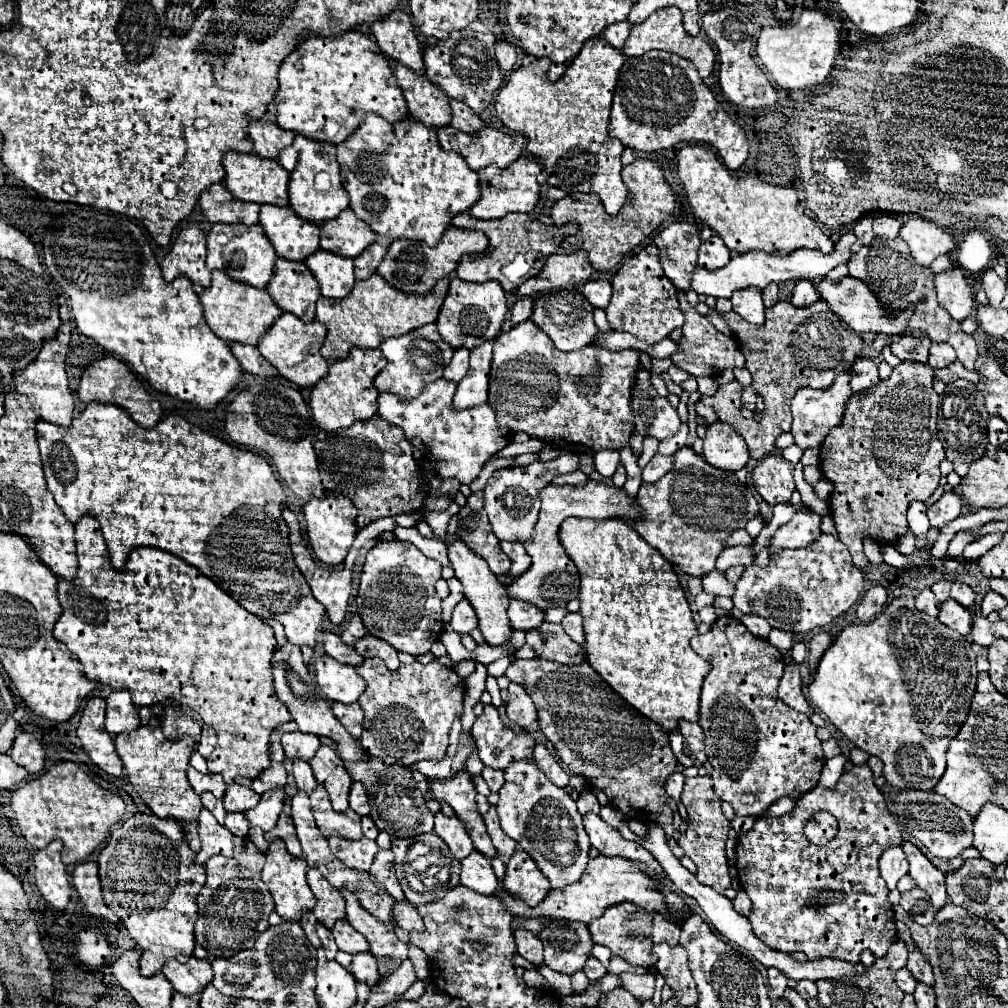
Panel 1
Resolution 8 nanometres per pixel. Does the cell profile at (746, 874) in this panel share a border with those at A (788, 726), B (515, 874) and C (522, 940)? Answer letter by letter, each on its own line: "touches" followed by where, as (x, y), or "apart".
A: touches (806, 791)
B: apart
C: apart

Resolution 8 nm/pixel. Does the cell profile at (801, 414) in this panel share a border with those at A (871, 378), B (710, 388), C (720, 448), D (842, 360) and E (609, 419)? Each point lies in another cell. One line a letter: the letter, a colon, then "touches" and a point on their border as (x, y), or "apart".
A: touches (849, 383)
B: apart
C: apart
D: touches (812, 388)
E: apart

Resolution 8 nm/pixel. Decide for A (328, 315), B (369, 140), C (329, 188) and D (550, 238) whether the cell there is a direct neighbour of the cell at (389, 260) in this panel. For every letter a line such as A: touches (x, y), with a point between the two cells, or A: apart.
A: touches (405, 292)
B: touches (421, 241)
C: apart
D: touches (471, 254)

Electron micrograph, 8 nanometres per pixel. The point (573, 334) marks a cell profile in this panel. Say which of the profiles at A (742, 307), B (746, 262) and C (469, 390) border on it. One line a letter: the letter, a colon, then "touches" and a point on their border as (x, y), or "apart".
A: apart
B: apart
C: apart

